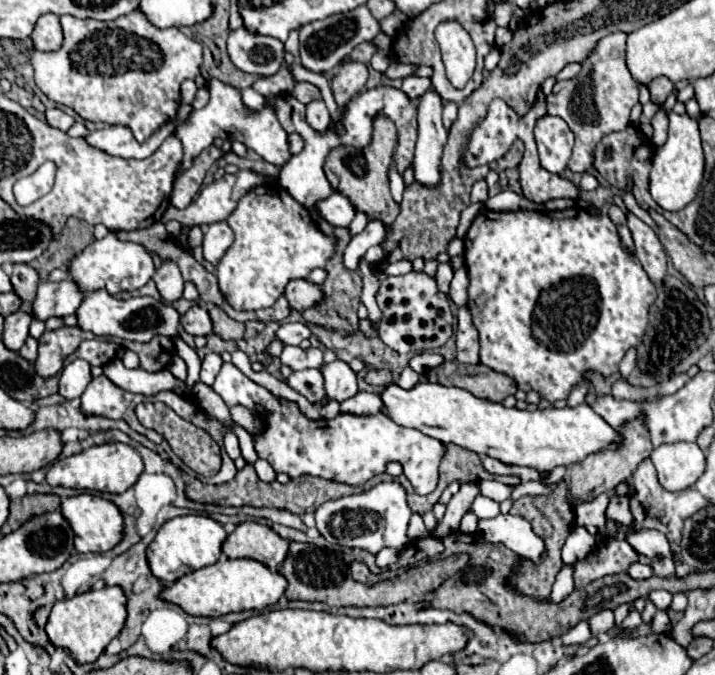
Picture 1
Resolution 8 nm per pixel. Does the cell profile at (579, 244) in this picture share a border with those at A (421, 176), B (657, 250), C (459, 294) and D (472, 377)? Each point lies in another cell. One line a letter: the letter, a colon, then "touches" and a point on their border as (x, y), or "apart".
A: apart
B: touches (644, 270)
C: touches (469, 283)
D: touches (502, 373)

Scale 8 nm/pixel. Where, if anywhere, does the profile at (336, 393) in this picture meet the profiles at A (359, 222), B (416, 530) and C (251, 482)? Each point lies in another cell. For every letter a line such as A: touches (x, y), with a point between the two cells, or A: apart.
A: apart
B: apart
C: apart

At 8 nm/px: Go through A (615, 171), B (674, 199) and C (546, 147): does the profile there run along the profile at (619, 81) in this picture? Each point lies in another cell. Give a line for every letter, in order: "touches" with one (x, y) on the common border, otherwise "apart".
A: touches (601, 139)
B: apart
C: touches (570, 131)

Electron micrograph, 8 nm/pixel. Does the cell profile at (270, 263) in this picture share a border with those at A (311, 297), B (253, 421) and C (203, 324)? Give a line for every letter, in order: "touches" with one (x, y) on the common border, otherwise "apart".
A: touches (291, 281)
B: apart
C: apart

